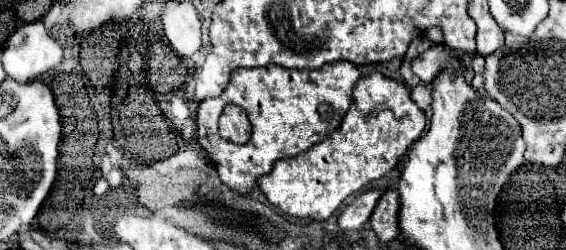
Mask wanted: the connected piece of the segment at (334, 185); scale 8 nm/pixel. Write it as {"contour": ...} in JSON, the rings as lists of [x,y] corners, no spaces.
{"contour":[[[381,72],[359,78],[353,88],[353,104],[341,126],[309,150],[277,160],[271,174],[259,178],[259,190],[285,214],[327,220],[347,196],[391,172],[401,156],[407,154],[409,146],[423,136],[427,118],[409,94],[405,84],[391,80]]]}

